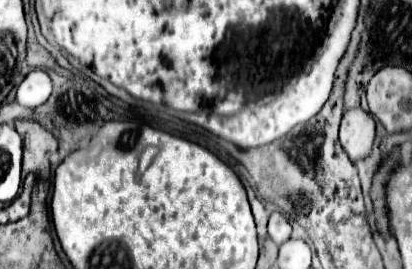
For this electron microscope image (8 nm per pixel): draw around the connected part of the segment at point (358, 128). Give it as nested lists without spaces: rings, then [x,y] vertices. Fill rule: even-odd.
[[[350,109],[342,117],[340,125],[340,143],[352,163],[366,159],[372,153],[376,129],[374,119],[362,109]]]

